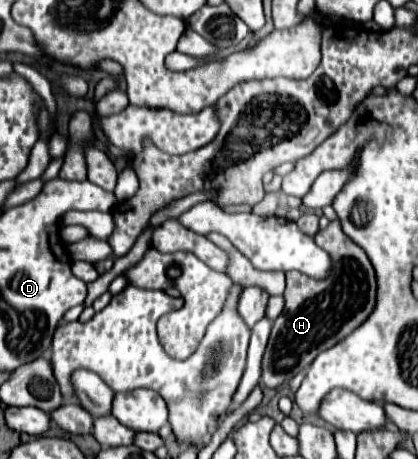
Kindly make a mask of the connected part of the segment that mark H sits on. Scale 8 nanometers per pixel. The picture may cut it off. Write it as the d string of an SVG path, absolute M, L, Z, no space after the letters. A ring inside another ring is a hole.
M332 221L326 229L320 229L314 241L330 253L330 275L324 279L312 279L300 271L286 273L284 311L274 321L262 361L262 383L266 387L278 387L290 381L296 373L304 371L318 353L342 341L374 309L376 283L372 263L366 253L344 235L340 221Z

